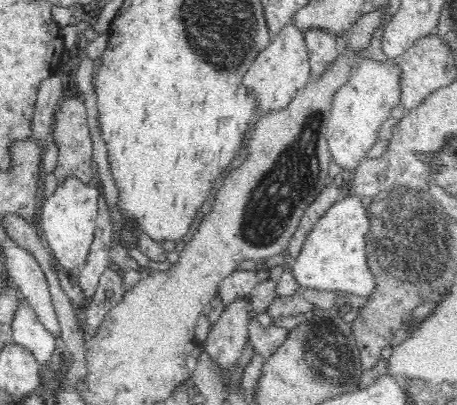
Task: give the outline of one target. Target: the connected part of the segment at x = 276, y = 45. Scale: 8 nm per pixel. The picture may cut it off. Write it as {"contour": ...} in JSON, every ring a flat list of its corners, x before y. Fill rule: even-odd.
{"contour":[[290,22,283,26,278,34,272,36,268,48,252,62,252,68,244,75,243,85,254,95,258,113,267,115,270,111,286,109,296,93,310,81,309,77,310,63,305,35]]}

